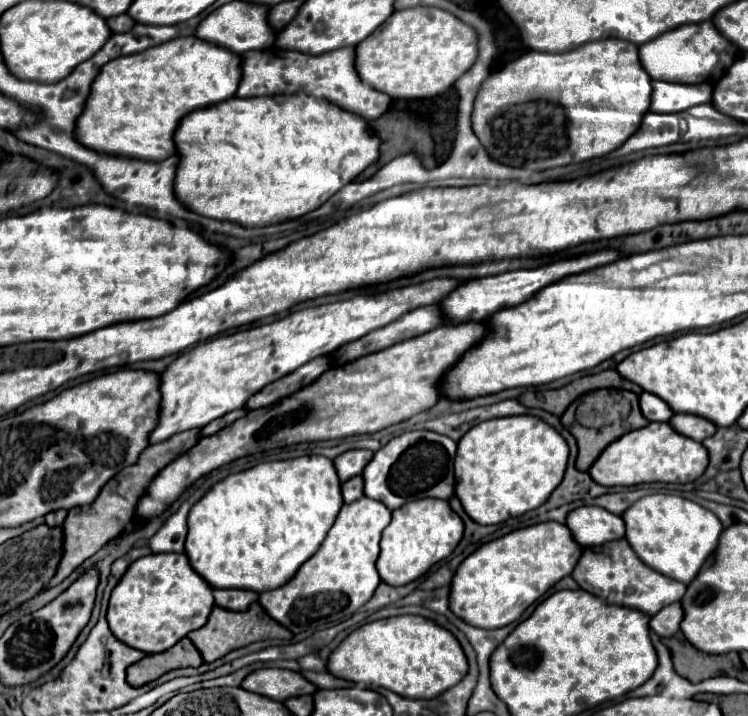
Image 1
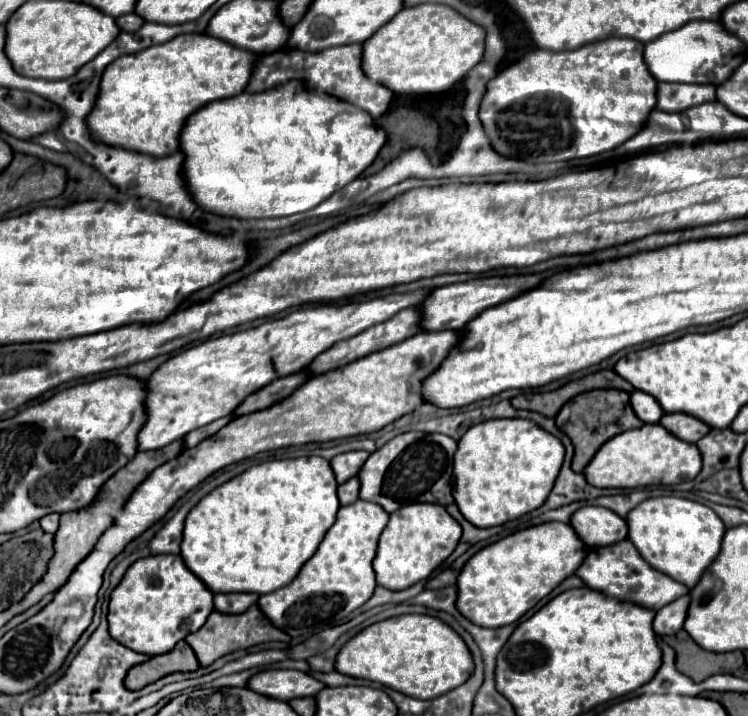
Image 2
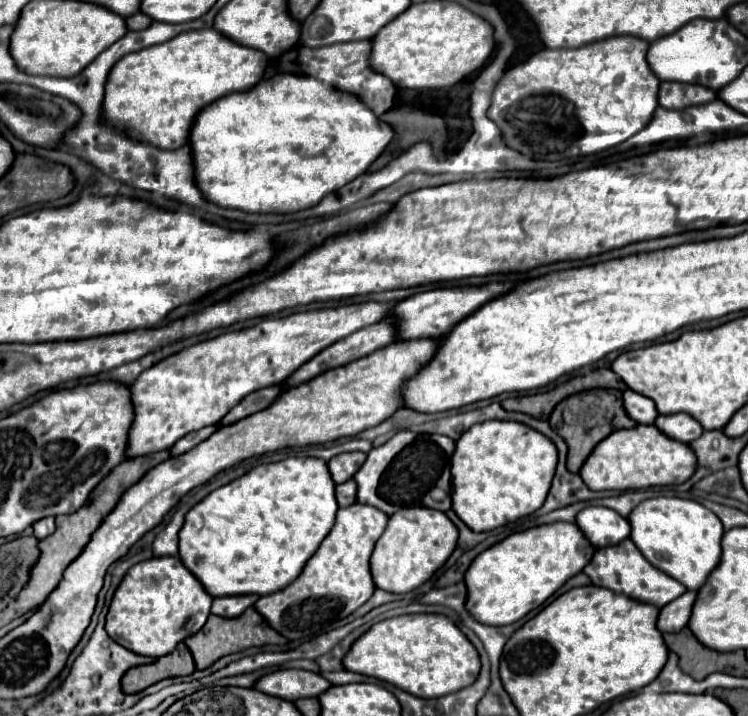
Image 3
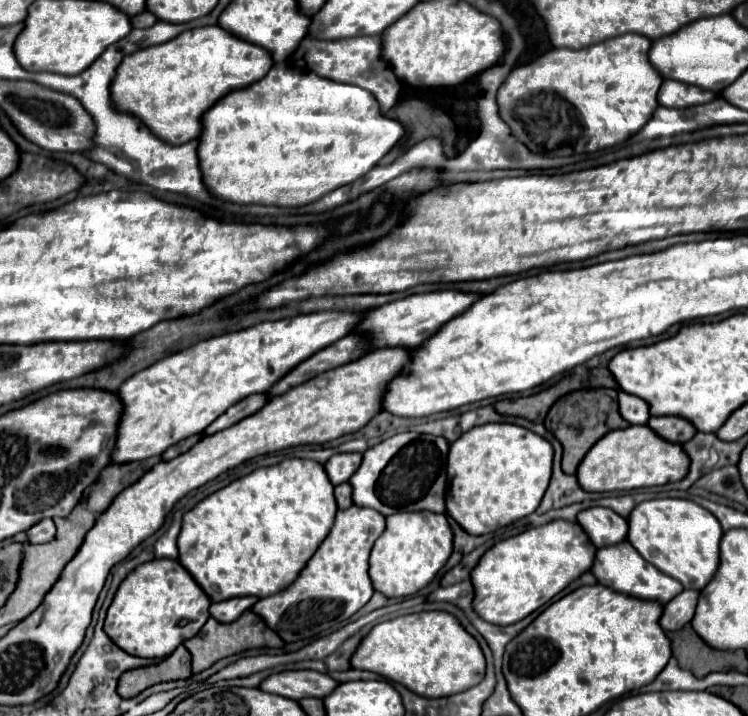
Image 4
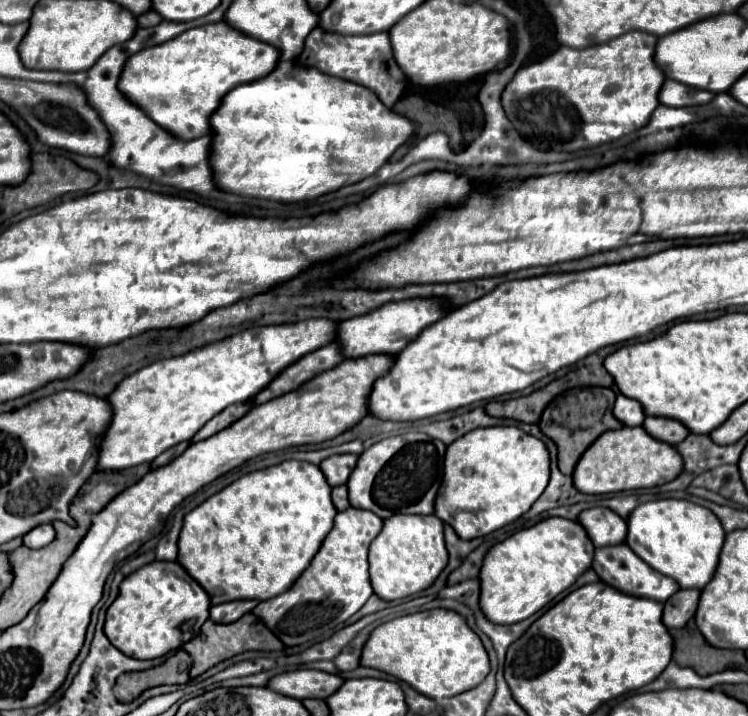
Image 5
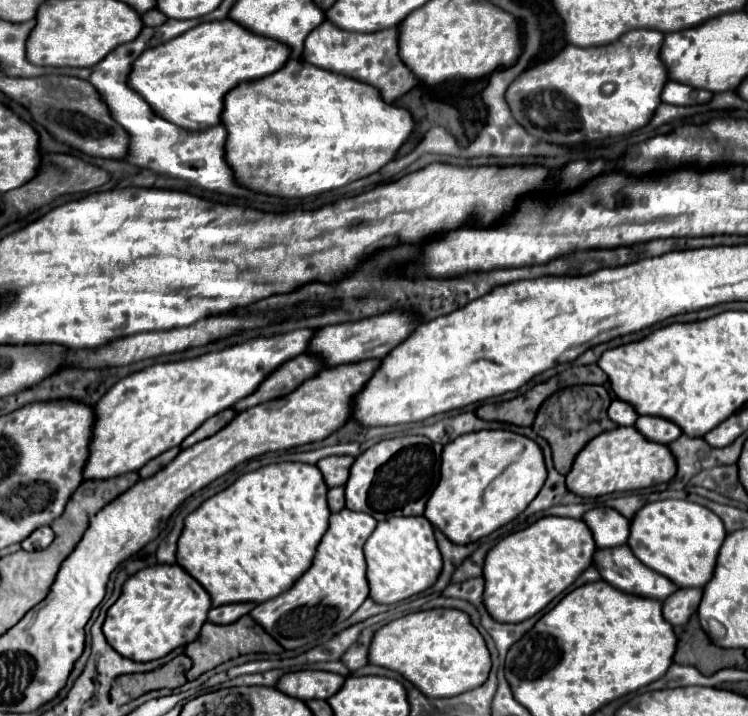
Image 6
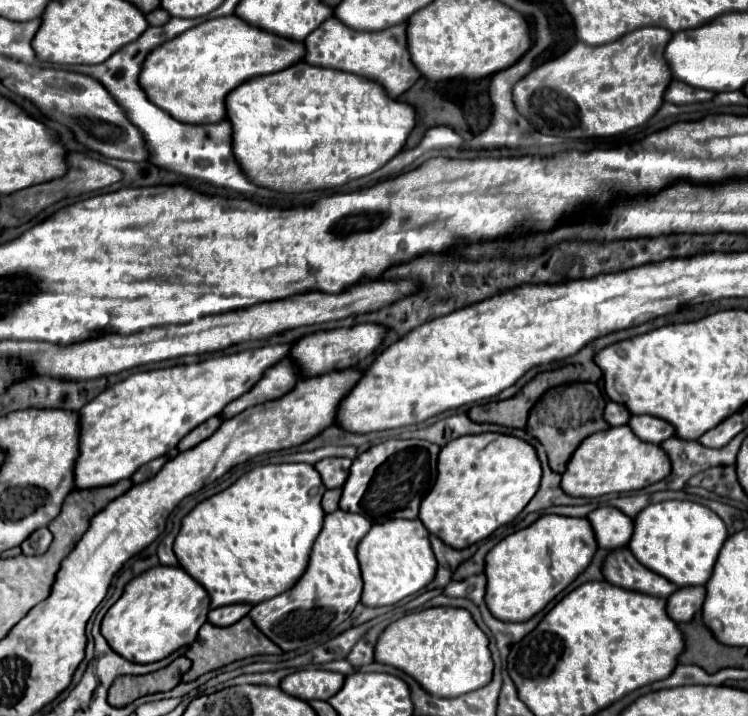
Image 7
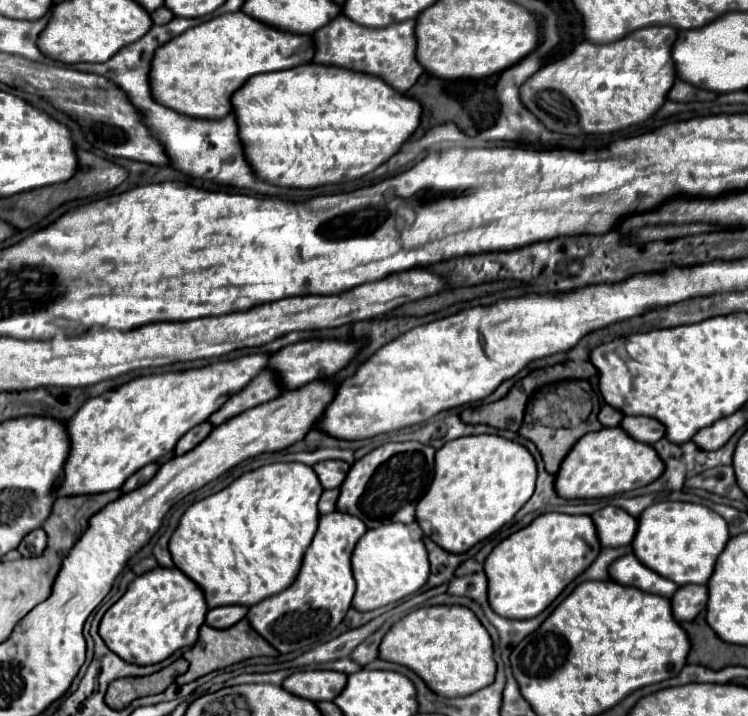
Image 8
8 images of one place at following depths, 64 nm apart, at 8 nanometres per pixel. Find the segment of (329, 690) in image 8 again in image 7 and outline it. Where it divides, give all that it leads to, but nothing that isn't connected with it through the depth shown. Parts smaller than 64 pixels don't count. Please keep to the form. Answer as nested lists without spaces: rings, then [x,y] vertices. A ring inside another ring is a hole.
[[[300,670],[286,676],[280,684],[284,692],[302,700],[330,700],[344,684],[344,674],[328,670]]]

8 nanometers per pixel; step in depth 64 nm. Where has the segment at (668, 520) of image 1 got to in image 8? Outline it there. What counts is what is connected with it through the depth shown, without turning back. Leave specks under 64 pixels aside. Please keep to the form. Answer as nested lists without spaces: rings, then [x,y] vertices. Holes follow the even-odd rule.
[[[658,502],[640,514],[632,548],[644,566],[674,580],[678,586],[684,586],[706,584],[710,580],[716,558],[728,540],[728,524],[724,524],[724,518],[710,508],[690,502]]]

